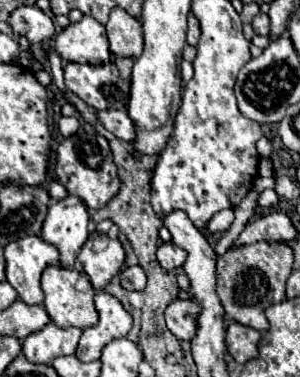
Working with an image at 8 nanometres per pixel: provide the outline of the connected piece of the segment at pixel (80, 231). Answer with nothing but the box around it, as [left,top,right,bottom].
[40,195,90,269]

